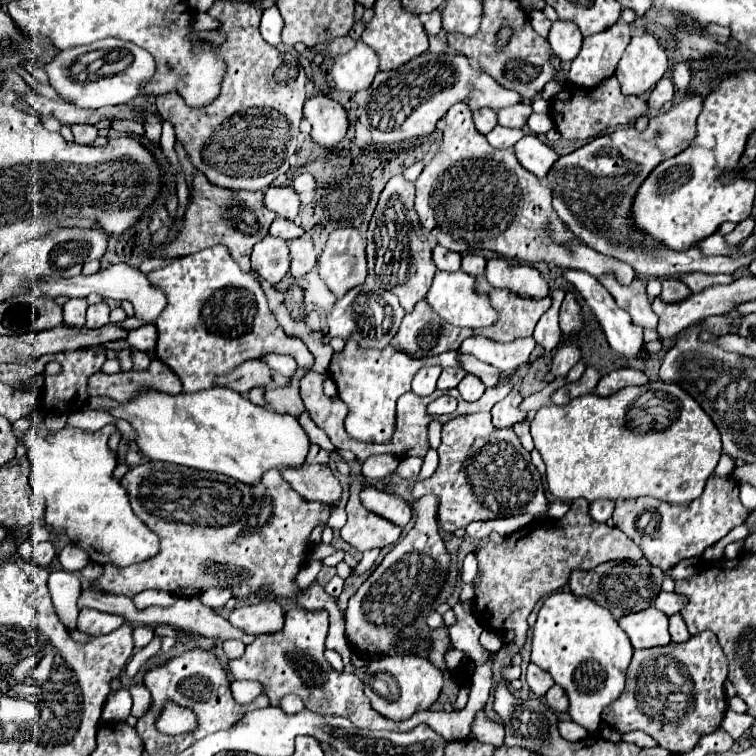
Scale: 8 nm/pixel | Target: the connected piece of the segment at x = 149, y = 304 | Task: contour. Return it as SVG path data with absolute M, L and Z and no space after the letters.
M114 264L108 270L100 270L100 272L92 274L92 276L80 274L76 278L58 278L58 280L52 278L52 282L40 282L40 286L36 286L36 290L32 290L32 292L38 294L38 296L52 296L52 298L56 298L60 294L70 296L70 298L86 298L88 294L96 292L96 294L100 294L104 298L117 301L130 300L134 304L134 316L138 320L142 320L144 324L154 324L158 314L160 314L160 310L164 310L164 294L160 294L160 290L150 286L146 274L142 274L140 270L130 268L126 264Z

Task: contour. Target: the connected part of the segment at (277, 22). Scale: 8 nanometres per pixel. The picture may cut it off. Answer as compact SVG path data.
M272 6L262 12L260 20L260 34L264 40L268 40L272 46L280 44L280 30L282 30L282 18L280 12Z

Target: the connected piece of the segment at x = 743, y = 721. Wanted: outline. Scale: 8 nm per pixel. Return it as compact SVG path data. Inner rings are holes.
M726 710L726 716L724 716L724 722L722 722L722 728L732 736L732 738L740 738L748 726L752 726L754 718L750 714L738 714L738 712L732 712L732 710Z

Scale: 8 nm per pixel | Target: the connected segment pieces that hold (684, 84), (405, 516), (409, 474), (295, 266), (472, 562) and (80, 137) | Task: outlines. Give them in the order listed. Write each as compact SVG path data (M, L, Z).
M676 64L672 82L676 84L678 90L688 90L688 84L690 84L690 70L688 70L686 64Z
M366 488L362 492L362 502L364 506L368 506L368 510L388 518L390 522L396 522L398 526L406 526L412 518L412 508L406 502L406 498L398 496L398 494L390 494L378 488Z
M408 457L402 459L398 464L398 470L394 472L394 478L416 482L416 478L418 478L421 469L422 460L423 459L419 457Z
M304 236L304 238L292 240L288 246L290 246L290 260L292 260L290 262L290 272L292 272L294 278L302 278L318 262L316 252L312 248L312 242L310 242L310 238Z
M469 553L463 562L462 572L464 575L461 575L462 581L464 583L470 583L474 580L475 574L477 573L478 565L474 553Z
M74 124L72 134L74 134L74 142L78 144L92 144L98 138L98 130L90 124Z

